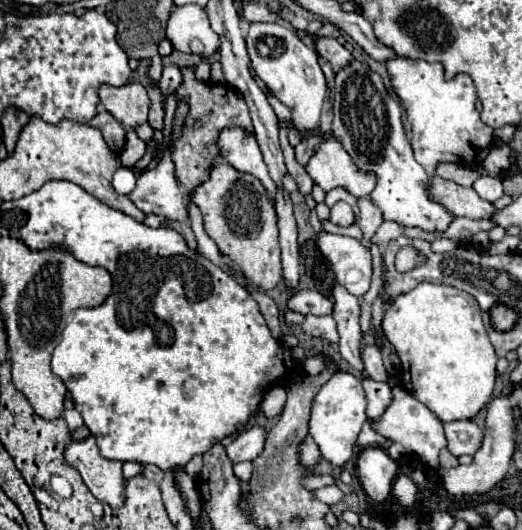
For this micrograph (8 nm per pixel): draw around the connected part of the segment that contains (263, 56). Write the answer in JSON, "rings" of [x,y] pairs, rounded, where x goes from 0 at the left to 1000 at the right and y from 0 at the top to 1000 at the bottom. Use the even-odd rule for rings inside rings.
{"rings":[[[485,42],[469,68],[473,98],[489,140],[515,162],[515,170],[561,211],[565,245],[600,249],[611,238],[615,200],[626,177],[623,143],[607,117],[603,91],[580,83],[580,75],[554,53],[523,42]]]}

